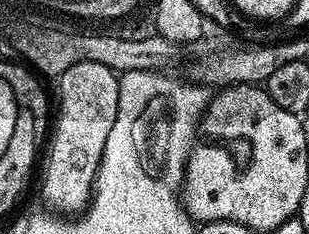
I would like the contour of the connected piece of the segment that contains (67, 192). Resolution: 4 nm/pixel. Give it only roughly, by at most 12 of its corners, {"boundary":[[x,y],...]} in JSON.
{"boundary":[[83,61],[58,78],[44,201],[87,209],[120,77]]}

